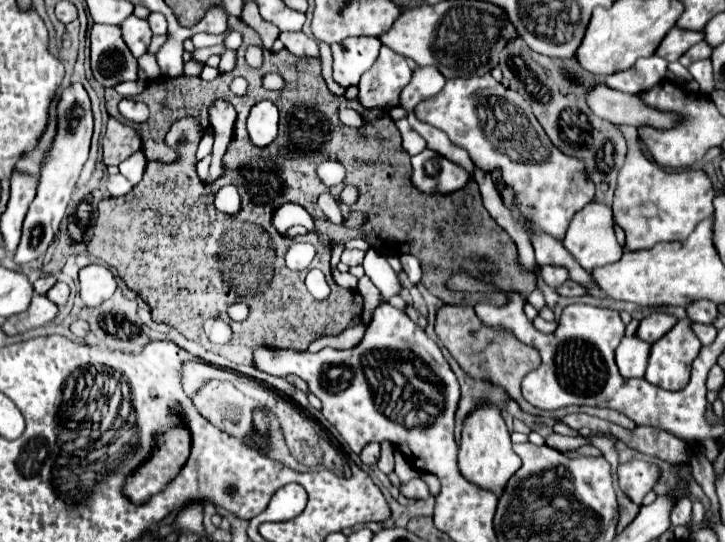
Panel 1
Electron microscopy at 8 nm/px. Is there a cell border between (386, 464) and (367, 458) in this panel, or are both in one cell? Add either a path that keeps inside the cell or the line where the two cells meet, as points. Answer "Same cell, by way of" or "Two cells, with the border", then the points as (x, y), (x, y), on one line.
Two cells, with the border (377, 464), (378, 459), (381, 455), (381, 444)

